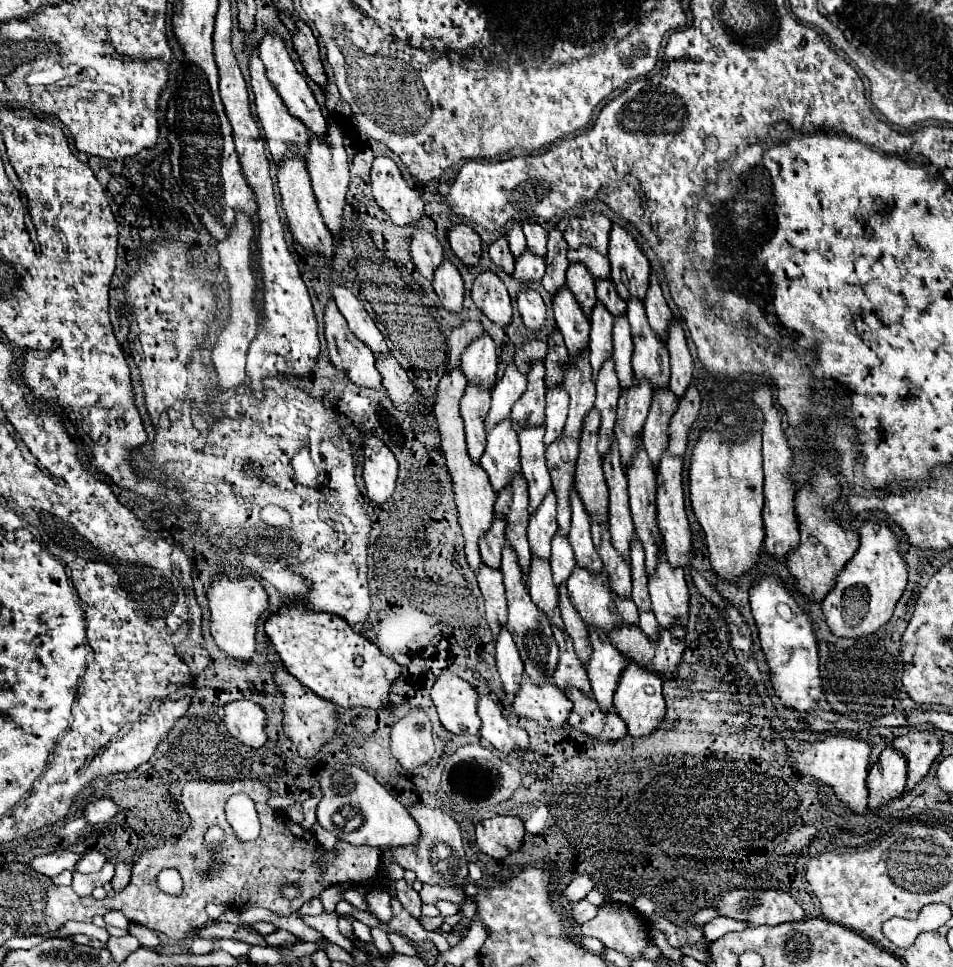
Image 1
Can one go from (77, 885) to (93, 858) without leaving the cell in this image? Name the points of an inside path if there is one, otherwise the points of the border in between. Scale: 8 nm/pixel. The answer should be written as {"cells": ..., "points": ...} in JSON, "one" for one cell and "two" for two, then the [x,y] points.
{"cells":"two","points":[[75,870],[79,871],[80,873],[97,873],[109,860]]}

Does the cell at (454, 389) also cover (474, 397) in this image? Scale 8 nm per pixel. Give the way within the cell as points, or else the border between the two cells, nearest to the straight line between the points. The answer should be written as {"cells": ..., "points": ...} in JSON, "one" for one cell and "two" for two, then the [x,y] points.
{"cells":"two","points":[[469,384],[460,401],[461,414],[465,423],[465,440],[468,455],[473,462],[479,464]]}

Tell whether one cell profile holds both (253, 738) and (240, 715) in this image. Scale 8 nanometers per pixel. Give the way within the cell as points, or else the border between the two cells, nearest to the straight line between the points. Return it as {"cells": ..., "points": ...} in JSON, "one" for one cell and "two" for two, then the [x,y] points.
{"cells":"one","points":[[250,727]]}

